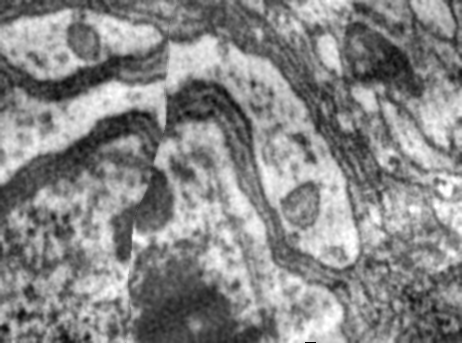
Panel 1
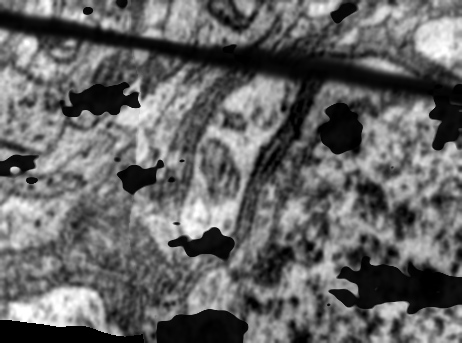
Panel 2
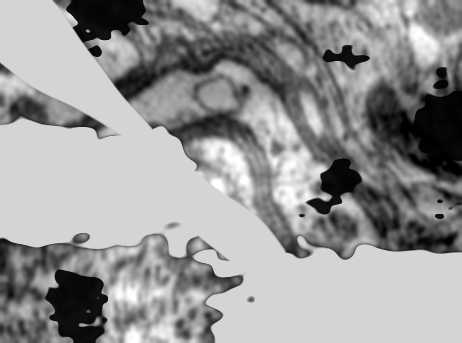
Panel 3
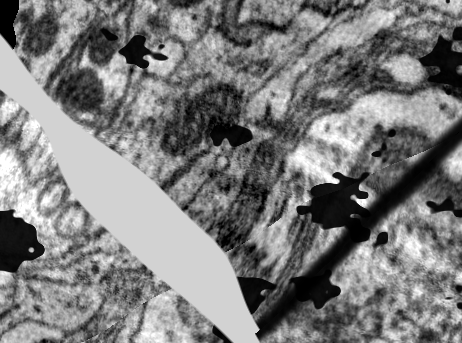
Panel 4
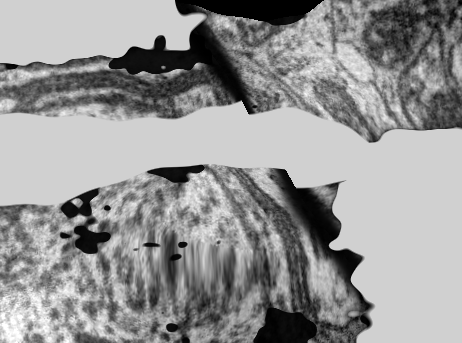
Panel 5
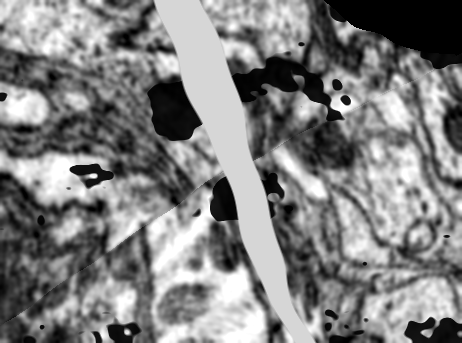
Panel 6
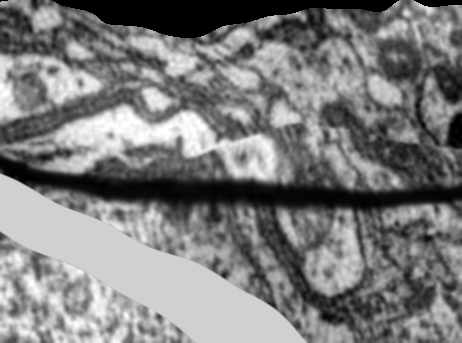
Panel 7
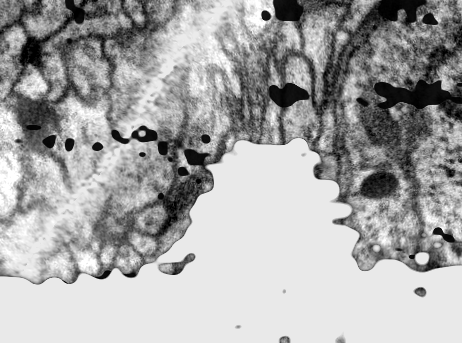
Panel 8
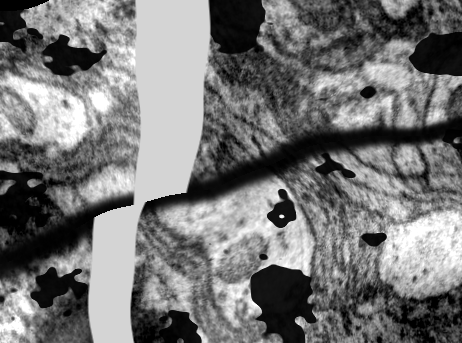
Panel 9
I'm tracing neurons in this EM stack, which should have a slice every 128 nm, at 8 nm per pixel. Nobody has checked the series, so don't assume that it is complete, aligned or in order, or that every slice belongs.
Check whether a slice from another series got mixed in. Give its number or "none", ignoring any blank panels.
8

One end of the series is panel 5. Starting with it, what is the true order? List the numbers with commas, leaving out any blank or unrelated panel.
5, 2, 3, 7, 4, 1, 6, 9

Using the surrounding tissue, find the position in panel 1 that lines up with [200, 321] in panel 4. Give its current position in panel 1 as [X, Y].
[304, 211]

